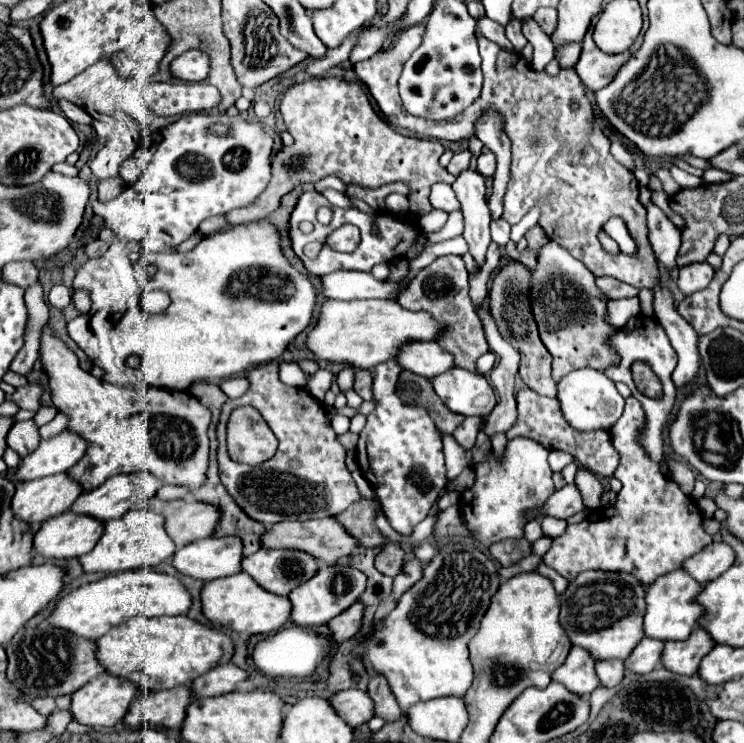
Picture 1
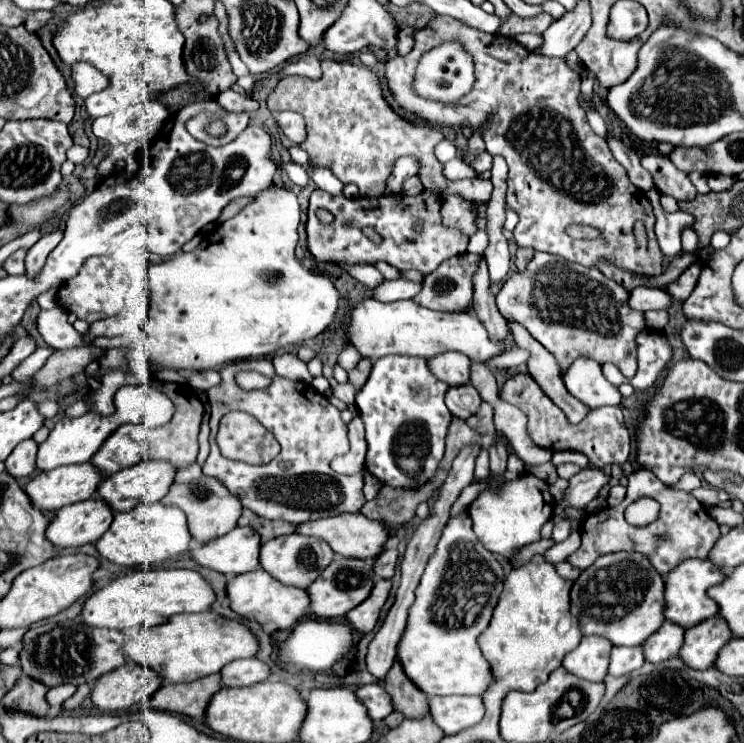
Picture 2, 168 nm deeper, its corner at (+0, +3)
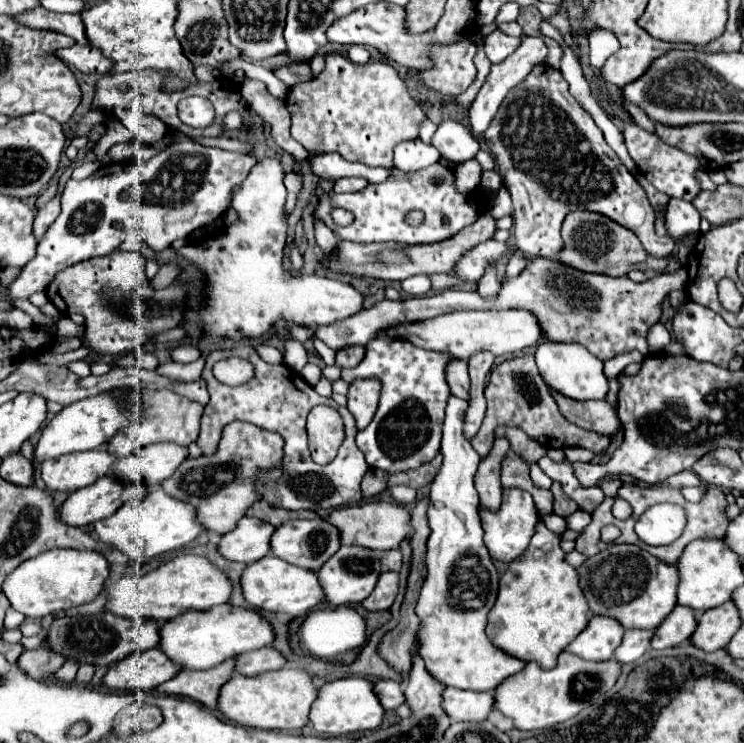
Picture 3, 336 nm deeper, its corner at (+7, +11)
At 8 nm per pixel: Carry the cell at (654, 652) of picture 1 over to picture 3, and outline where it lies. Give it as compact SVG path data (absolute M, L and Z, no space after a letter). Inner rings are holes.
M677 605L667 621L663 621L651 641L653 649L667 649L677 647L693 635L693 629L697 627L697 613L693 609L685 609L683 605Z

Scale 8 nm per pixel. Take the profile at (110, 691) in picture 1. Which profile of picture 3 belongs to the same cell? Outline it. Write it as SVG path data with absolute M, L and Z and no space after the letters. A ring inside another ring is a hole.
M153 647L149 651L131 653L123 661L113 663L103 677L103 685L115 691L153 691L157 689L157 685L173 679L179 671L181 665L165 657L159 647Z

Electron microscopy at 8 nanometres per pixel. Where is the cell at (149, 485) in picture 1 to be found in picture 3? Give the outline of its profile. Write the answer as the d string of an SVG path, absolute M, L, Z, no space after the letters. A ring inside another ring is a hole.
M151 443L123 457L115 467L115 477L121 481L141 481L153 487L173 475L187 457L187 447L177 443Z

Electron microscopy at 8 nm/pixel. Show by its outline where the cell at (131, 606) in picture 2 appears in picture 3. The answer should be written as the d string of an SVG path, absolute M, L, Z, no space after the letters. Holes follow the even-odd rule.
M181 555L143 577L121 577L107 589L107 593L107 611L121 617L147 617L163 623L185 611L207 611L213 605L229 603L233 583L227 573L215 567L209 559L201 555Z

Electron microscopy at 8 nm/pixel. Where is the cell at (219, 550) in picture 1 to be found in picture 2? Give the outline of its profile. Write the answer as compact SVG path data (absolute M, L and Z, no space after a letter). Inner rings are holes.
M236 527L198 549L190 549L190 557L200 567L234 577L258 567L258 549L260 535L252 527Z

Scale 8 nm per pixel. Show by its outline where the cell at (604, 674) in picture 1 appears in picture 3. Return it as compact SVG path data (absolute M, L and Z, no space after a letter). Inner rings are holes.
M629 629L623 637L623 643L615 651L615 659L621 663L633 663L645 655L651 645L653 629Z

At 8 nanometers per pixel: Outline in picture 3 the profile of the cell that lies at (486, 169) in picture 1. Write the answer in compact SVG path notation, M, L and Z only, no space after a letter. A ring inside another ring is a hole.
M441 121L437 125L435 135L431 137L431 145L439 149L439 153L455 163L469 161L479 151L479 141L459 121Z

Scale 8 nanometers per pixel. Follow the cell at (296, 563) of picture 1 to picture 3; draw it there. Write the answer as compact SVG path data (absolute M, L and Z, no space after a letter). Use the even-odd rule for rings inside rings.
M291 519L277 527L277 531L271 537L271 553L283 561L289 561L297 567L317 571L337 549L341 547L339 541L339 529L335 525L327 525L325 519Z

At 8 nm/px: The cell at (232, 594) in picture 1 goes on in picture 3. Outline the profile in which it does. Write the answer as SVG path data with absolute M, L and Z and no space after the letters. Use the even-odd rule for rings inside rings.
M267 555L267 557L255 561L253 565L249 565L243 571L241 585L243 585L243 595L251 605L265 609L265 611L289 613L293 617L307 615L319 603L325 601L323 589L321 589L321 583L317 581L315 571L307 571L307 569L301 569L301 567L289 565L287 561L277 559L275 555Z

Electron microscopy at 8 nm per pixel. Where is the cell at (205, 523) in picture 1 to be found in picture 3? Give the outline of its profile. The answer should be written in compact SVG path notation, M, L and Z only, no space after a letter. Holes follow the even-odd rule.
M233 421L223 429L223 437L217 453L187 459L161 487L175 499L193 505L199 513L199 521L207 531L229 533L237 527L237 521L245 517L245 511L261 499L257 493L257 477L261 471L271 471L283 463L283 437L279 433L261 429L251 423Z

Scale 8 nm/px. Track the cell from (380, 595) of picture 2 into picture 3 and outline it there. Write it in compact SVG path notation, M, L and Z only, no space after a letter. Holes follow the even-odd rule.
M383 571L373 593L367 597L367 601L361 603L361 607L367 611L385 611L393 605L397 593L399 593L399 573Z

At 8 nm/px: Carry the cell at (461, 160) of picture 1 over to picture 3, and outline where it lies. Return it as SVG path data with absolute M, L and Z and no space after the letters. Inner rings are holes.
M483 171L481 187L489 189L489 191L497 191L501 185L503 185L503 179L501 179L501 175L497 171Z

